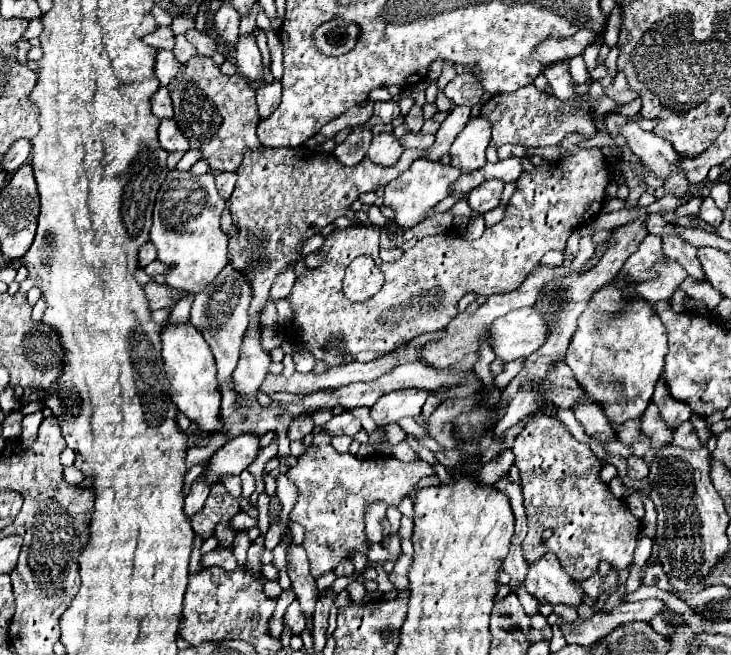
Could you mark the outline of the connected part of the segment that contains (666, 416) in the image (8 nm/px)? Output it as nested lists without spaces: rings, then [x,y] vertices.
[[[660,378],[658,384],[656,384],[656,390],[654,390],[652,400],[658,404],[660,416],[662,416],[662,420],[666,422],[666,426],[670,426],[670,428],[676,428],[678,424],[686,422],[686,420],[692,416],[692,412],[690,412],[690,408],[688,408],[686,404],[674,402],[674,398],[668,396],[666,384],[664,384],[662,378]]]

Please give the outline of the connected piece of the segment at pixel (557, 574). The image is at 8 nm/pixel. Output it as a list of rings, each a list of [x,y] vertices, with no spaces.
[[[546,552],[546,556],[528,564],[524,586],[534,598],[538,598],[538,602],[578,606],[584,596],[582,588],[578,588],[574,580],[562,572],[558,558],[552,552]]]

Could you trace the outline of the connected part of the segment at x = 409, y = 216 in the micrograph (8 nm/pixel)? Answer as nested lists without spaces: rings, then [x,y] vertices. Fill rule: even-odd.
[[[418,158],[412,162],[412,166],[402,172],[396,180],[392,180],[384,190],[384,206],[390,206],[394,210],[394,220],[400,228],[414,228],[418,222],[424,220],[424,216],[452,192],[452,184],[458,180],[462,170],[454,166],[442,166],[440,162],[430,162],[426,158]]]

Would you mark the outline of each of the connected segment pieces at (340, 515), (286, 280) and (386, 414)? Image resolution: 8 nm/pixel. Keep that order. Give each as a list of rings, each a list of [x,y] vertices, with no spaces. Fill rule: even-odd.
[[[326,432],[316,434],[312,444],[314,448],[310,448],[294,468],[288,468],[286,476],[298,488],[298,500],[290,512],[290,520],[304,528],[302,548],[308,554],[312,576],[320,578],[322,574],[332,572],[340,560],[350,558],[352,550],[366,552],[368,542],[364,534],[364,514],[368,504],[382,500],[390,506],[398,506],[422,478],[436,476],[436,472],[432,464],[420,458],[402,462],[398,458],[378,454],[360,460],[350,452],[336,452]]]
[[[290,266],[286,272],[282,272],[282,274],[274,280],[274,286],[272,286],[272,290],[270,290],[270,300],[276,302],[276,300],[282,300],[282,298],[288,298],[290,288],[294,286],[294,282],[296,282],[296,274],[292,272],[292,266]]]
[[[396,390],[390,394],[384,394],[370,410],[374,422],[378,426],[386,426],[392,422],[398,422],[406,416],[418,416],[426,402],[428,392],[422,390]]]

